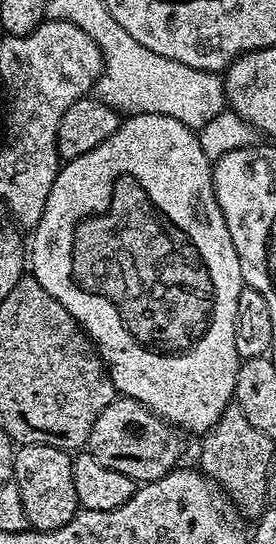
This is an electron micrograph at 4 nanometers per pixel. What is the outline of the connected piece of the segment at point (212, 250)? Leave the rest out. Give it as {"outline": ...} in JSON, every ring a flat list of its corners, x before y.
{"outline":[[138,112,122,119,121,125,115,130,115,134,111,134,111,138,107,138,107,142,99,142,99,146,95,146,95,150,87,150,87,154,62,163,61,170,51,186,51,194,47,194,47,206,43,210,43,218,38,222,37,227,32,229,31,236,33,236,33,244,31,240,31,275,37,279,39,286,43,286,43,290,47,290,47,294,51,294,51,298,63,302,63,307,66,308,67,314,71,314,71,318,75,318,80,322,81,328,93,341,98,354,101,355,101,360,105,363,106,368,109,369,109,377,114,389,122,397,129,397,139,401,143,407,149,408,154,415,161,417,177,430,186,428,189,432,204,434,216,426,217,419,220,418,223,410,228,408,234,399,233,391,235,390,235,378,237,377,237,366,239,363,239,357,235,350,235,322,237,321,237,303,239,302,243,281,241,278,241,267,239,266,239,254,235,254,235,242,231,242,231,230,227,230,227,222,223,218,223,210,219,210,219,202,215,198,213,164,207,158,207,154,203,154,203,146,199,146,197,132,192,128,183,126,183,122,163,114]]}

